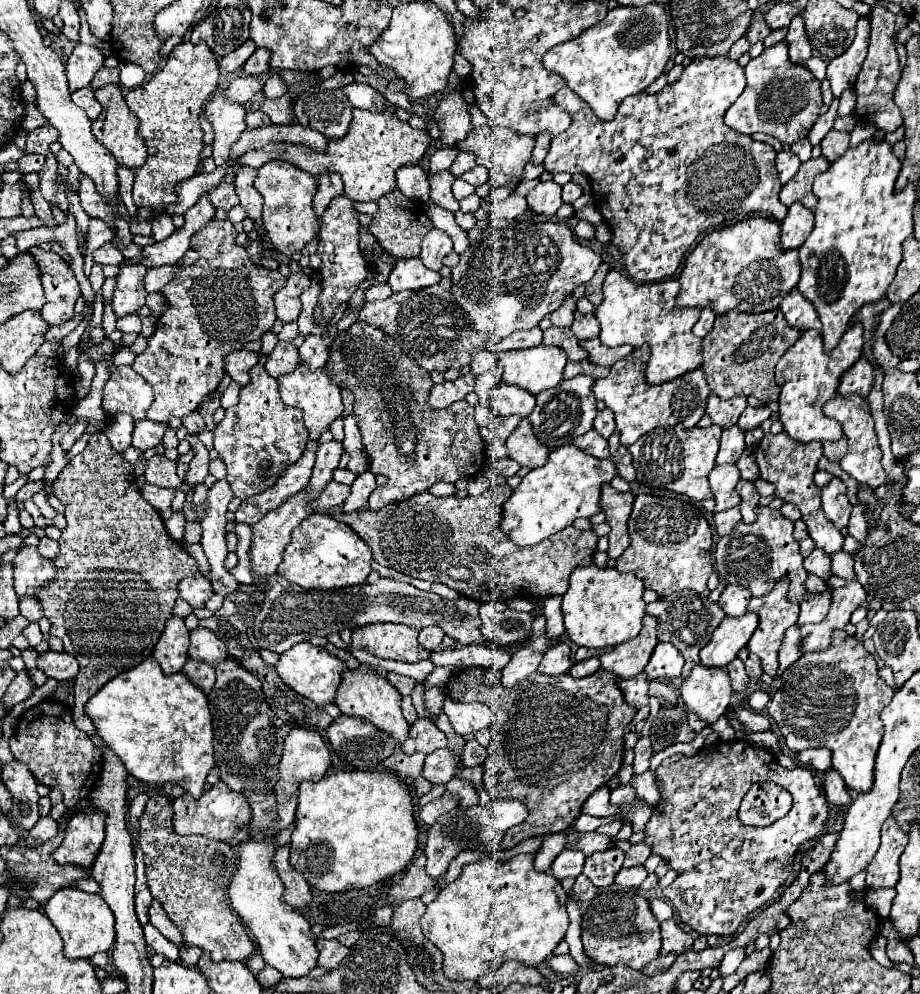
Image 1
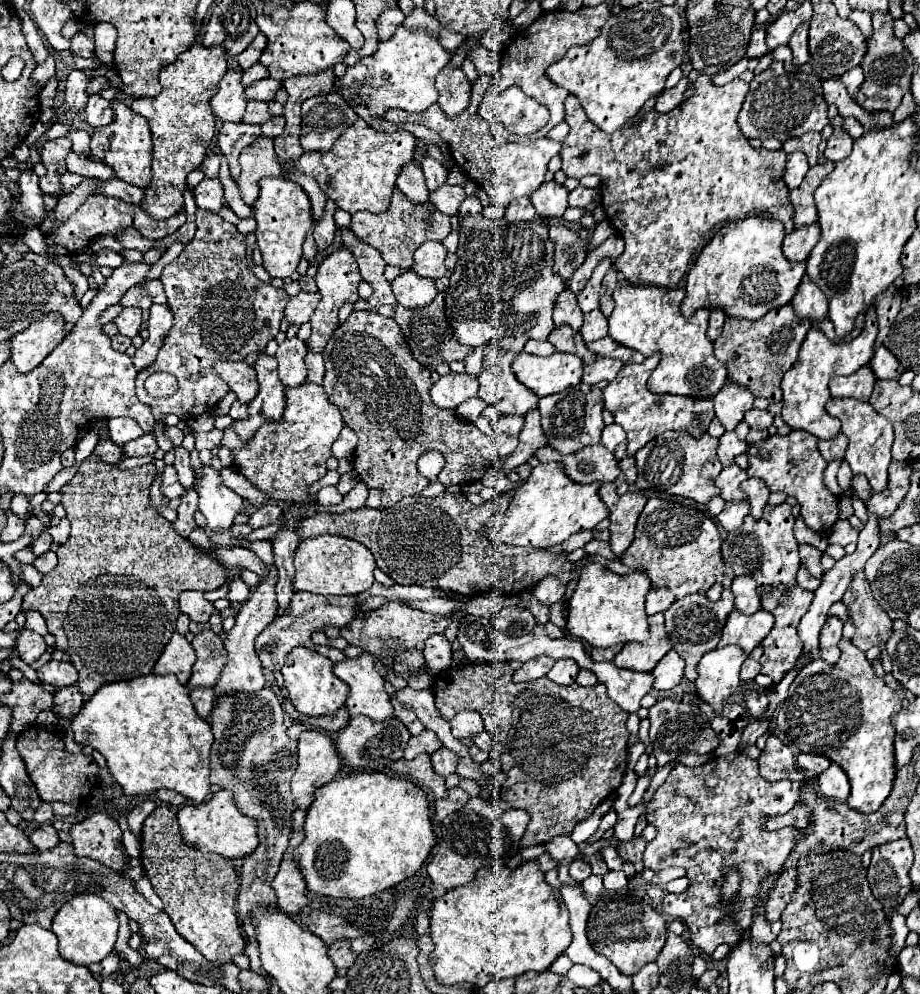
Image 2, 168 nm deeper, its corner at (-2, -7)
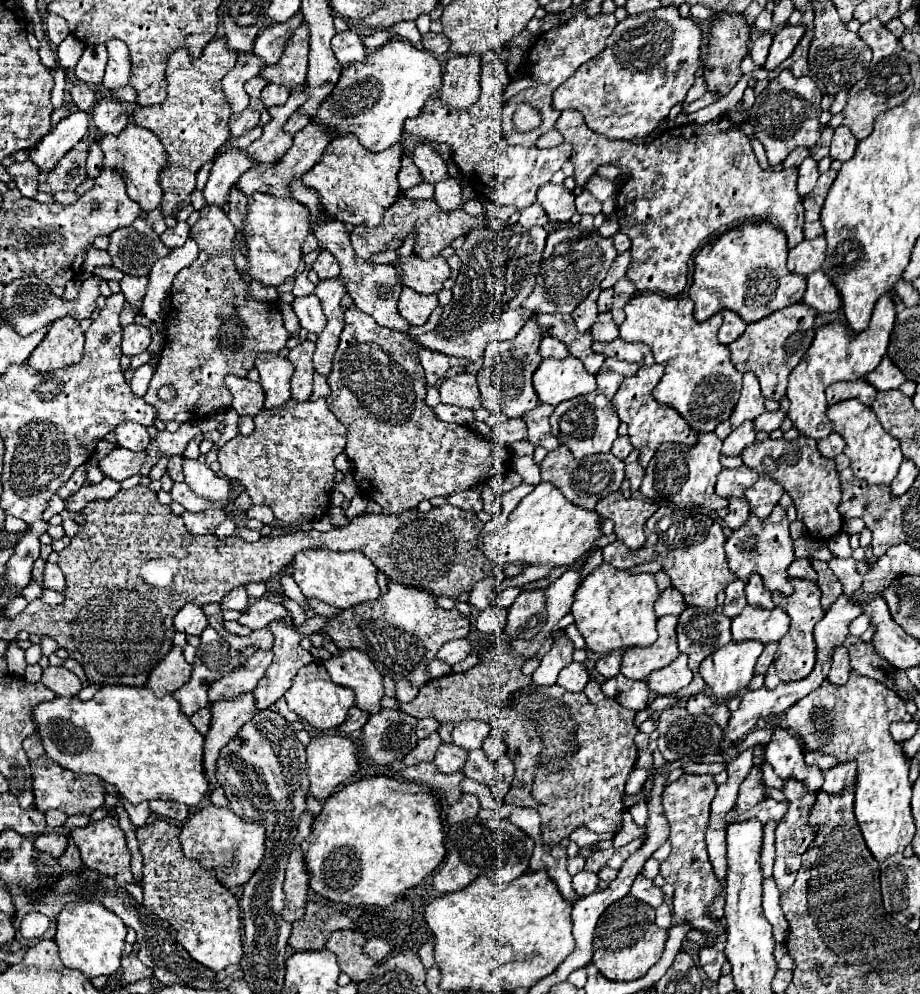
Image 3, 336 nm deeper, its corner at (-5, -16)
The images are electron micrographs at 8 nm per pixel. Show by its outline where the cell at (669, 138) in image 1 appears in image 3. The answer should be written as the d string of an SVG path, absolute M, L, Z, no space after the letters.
M568 108L560 114L556 130L564 136L564 142L574 146L570 160L574 164L576 184L586 184L586 180L594 176L594 170L602 164L612 164L626 176L624 184L616 192L616 214L620 232L624 232L632 242L632 264L626 278L634 284L638 292L678 296L686 288L688 262L694 250L698 250L698 246L702 244L702 240L718 230L728 230L738 222L756 220L774 224L776 228L786 232L788 248L794 248L798 242L804 240L804 208L802 198L796 192L798 170L762 170L756 162L744 130L740 130L738 122L734 122L730 114L722 114L706 124L684 124L668 128L658 134L650 144L634 144L628 140L610 140L606 136L600 136L584 124L584 118L574 108Z

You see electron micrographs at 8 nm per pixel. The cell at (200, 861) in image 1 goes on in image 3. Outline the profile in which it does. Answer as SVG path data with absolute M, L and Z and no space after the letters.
M156 820L154 824L136 828L136 838L144 856L144 906L176 928L178 942L196 962L214 972L222 972L226 966L238 964L244 956L240 908L236 896L230 894L212 872L200 868L198 860L184 856L178 834L180 826L168 820Z

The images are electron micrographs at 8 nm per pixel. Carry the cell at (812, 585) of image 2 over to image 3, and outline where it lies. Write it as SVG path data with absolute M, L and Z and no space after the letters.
M796 558L796 560L790 564L788 574L790 574L792 578L816 582L816 572L814 572L814 568L810 566L810 560L808 560L808 558Z

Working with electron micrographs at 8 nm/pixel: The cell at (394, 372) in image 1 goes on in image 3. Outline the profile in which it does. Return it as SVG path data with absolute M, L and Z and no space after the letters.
M354 306L344 312L344 318L346 326L328 376L332 392L326 402L348 430L346 454L352 460L354 480L364 496L378 502L384 514L400 514L416 508L422 500L468 490L474 484L482 484L494 476L504 476L504 472L512 470L508 448L498 446L492 440L482 440L468 426L448 424L432 414L432 408L426 406L426 378L418 360L418 346L408 334L380 328L368 314Z

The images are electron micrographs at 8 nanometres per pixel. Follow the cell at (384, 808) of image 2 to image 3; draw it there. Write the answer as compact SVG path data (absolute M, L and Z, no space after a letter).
M386 776L362 778L334 792L316 816L312 836L302 842L302 850L310 874L310 888L332 902L352 902L352 906L390 906L408 888L420 884L446 854L440 810L432 790L422 784L398 782Z

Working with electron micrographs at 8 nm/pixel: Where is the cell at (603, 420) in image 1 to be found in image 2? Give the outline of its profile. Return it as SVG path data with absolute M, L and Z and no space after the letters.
M617 423L607 425L605 431L603 431L603 435L601 435L601 443L603 443L609 451L615 451L615 447L617 447L621 441L625 441L625 431L623 431L623 427L617 425Z

